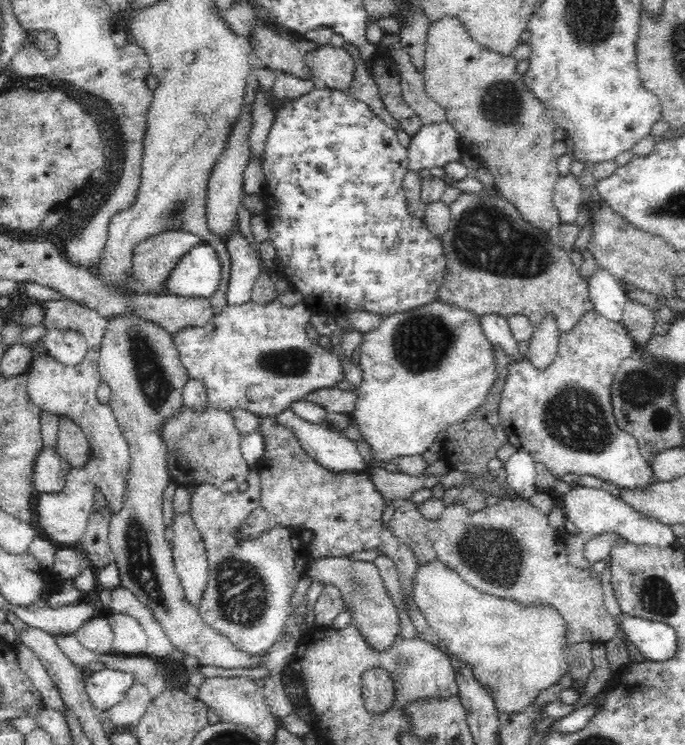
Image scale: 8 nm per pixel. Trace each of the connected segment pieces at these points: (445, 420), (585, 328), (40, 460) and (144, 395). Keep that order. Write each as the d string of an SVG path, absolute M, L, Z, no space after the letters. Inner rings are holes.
M442 300L386 316L376 330L364 334L360 348L364 382L356 390L358 402L352 418L372 446L374 458L382 462L392 462L398 456L422 456L426 450L436 448L436 434L456 422L464 422L486 400L498 378L494 372L494 346L482 334L478 314Z
M590 310L562 336L558 356L548 368L538 370L528 356L510 360L498 406L500 426L508 444L516 446L518 452L528 452L554 478L566 474L576 474L578 478L594 476L630 490L652 486L652 466L642 456L638 440L618 426L612 406L614 376L622 360L636 354L638 346L624 324L610 322Z
M44 446L36 460L34 460L34 488L36 492L46 492L46 494L60 494L64 488L66 488L66 482L68 482L68 474L66 470L62 468L62 456L56 452L58 446Z
M124 312L120 316L106 318L106 332L100 346L100 374L102 382L106 382L112 390L110 396L110 408L114 416L118 418L118 424L126 436L126 442L130 444L130 466L132 472L128 474L128 486L126 486L126 504L122 510L110 516L110 546L114 554L114 564L120 574L120 584L130 590L140 602L144 602L152 612L158 624L166 630L172 644L186 652L188 656L196 656L202 666L216 666L216 668L260 668L262 656L250 656L246 652L240 652L226 636L216 632L214 628L208 628L208 624L202 620L202 614L198 608L186 602L182 580L176 574L174 568L174 550L168 546L164 538L164 490L170 484L170 470L166 470L166 444L160 438L160 428L164 420L178 416L182 412L184 404L184 386L190 380L182 360L180 352L174 346L172 334L168 334L158 324L152 324L150 320L142 320L140 316L132 312Z

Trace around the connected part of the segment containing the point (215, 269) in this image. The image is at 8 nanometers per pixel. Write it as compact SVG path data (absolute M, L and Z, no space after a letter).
M202 242L196 244L182 260L176 264L174 272L166 278L164 296L184 296L184 298L212 298L220 288L222 266L214 246Z

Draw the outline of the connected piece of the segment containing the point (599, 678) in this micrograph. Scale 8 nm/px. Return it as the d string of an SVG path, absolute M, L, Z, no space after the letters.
M594 642L592 646L592 674L588 676L588 682L586 682L586 694L576 702L572 704L574 710L578 708L584 708L588 704L594 702L594 698L600 696L600 692L608 686L608 682L612 680L612 670L610 670L610 660L608 660L608 654L606 654L606 642Z

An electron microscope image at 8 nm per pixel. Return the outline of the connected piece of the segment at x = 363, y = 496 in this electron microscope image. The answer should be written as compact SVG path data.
M272 416L260 418L258 430L260 430L260 434L264 438L264 446L266 446L264 456L260 458L260 462L256 466L256 470L260 472L260 478L262 478L262 502L250 514L250 518L238 526L238 538L240 540L262 538L272 528L286 526L294 532L314 530L316 542L314 542L314 546L310 546L310 554L314 560L316 558L350 558L354 552L378 550L380 554L390 556L396 562L398 578L404 582L406 588L410 588L410 594L412 594L412 584L414 584L418 560L416 560L414 552L402 540L398 540L398 536L394 536L390 532L390 526L384 524L382 516L384 516L388 502L382 496L382 492L378 492L376 484L370 478L370 472L368 470L366 472L346 472L346 476L340 476L340 472L328 472L316 460L312 460L310 454L306 454L304 448L300 446L298 438L290 430L282 428Z

